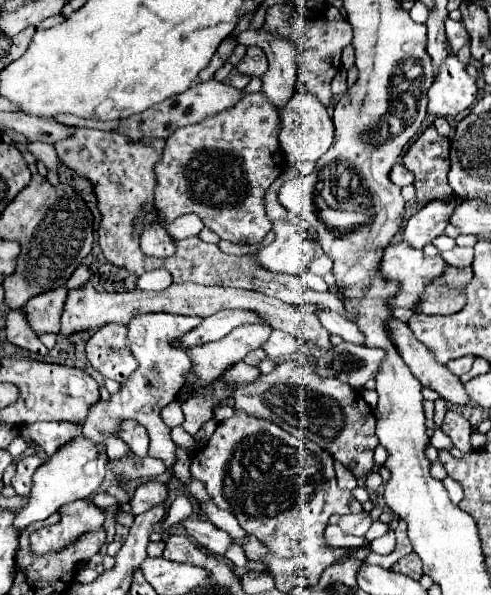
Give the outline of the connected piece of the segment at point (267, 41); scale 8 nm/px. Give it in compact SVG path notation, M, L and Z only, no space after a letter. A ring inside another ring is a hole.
M248 30L246 34L238 34L238 42L244 46L260 46L270 62L268 72L262 76L262 94L272 102L280 116L280 108L284 108L284 102L294 94L294 84L296 84L296 52L292 42L286 40L276 40L276 36L264 32L264 30Z

